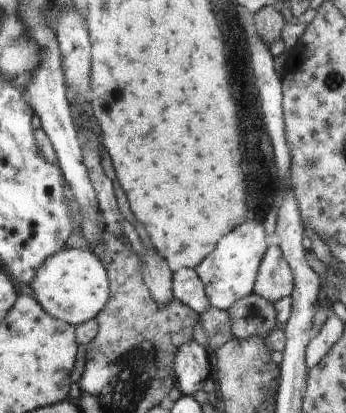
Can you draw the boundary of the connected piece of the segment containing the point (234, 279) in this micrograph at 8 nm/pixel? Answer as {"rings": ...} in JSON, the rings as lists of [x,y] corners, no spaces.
{"rings":[[[245,221],[237,225],[231,233],[224,234],[215,252],[205,257],[194,269],[203,283],[209,304],[226,311],[240,298],[255,292],[255,282],[259,268],[268,250],[263,224]]]}

